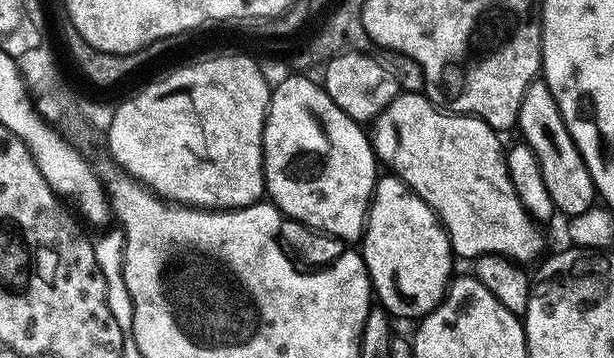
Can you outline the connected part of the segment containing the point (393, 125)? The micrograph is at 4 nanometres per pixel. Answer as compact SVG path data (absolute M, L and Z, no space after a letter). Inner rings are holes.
M420 90L397 94L390 106L376 117L374 127L376 129L371 129L370 139L377 157L383 163L385 160L392 167L389 169L434 209L440 223L448 231L448 240L457 257L504 256L508 260L525 262L539 261L545 255L544 232L540 229L543 227L533 219L526 206L522 206L514 190L514 182L510 182L506 148L500 145L496 137L499 136L497 129L477 116L437 108Z

